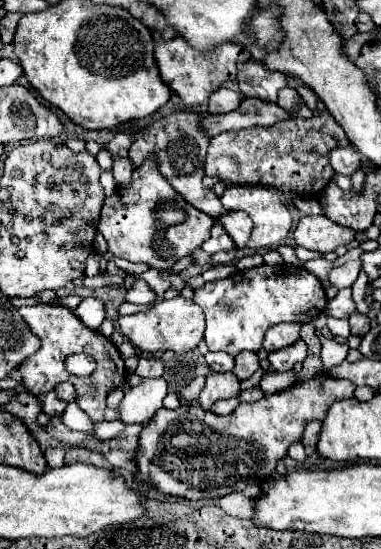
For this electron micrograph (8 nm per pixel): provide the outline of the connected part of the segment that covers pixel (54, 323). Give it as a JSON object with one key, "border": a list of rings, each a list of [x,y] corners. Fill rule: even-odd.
{"border":[[[37,304],[37,306],[23,306],[19,308],[19,314],[23,316],[23,320],[29,324],[29,328],[39,336],[41,340],[41,348],[29,356],[25,362],[21,362],[19,372],[23,376],[23,386],[27,392],[31,392],[33,396],[41,396],[51,392],[57,382],[71,382],[75,386],[77,392],[77,406],[93,420],[93,422],[101,422],[103,420],[103,412],[105,412],[105,400],[107,394],[119,386],[125,384],[127,380],[127,370],[123,364],[123,358],[119,356],[119,350],[115,348],[115,344],[103,336],[97,330],[87,328],[69,308],[65,306],[51,306],[51,304]],[[77,352],[85,352],[89,356],[95,358],[97,368],[89,378],[79,378],[79,376],[71,376],[65,366],[63,360],[69,354],[77,354]]]}

